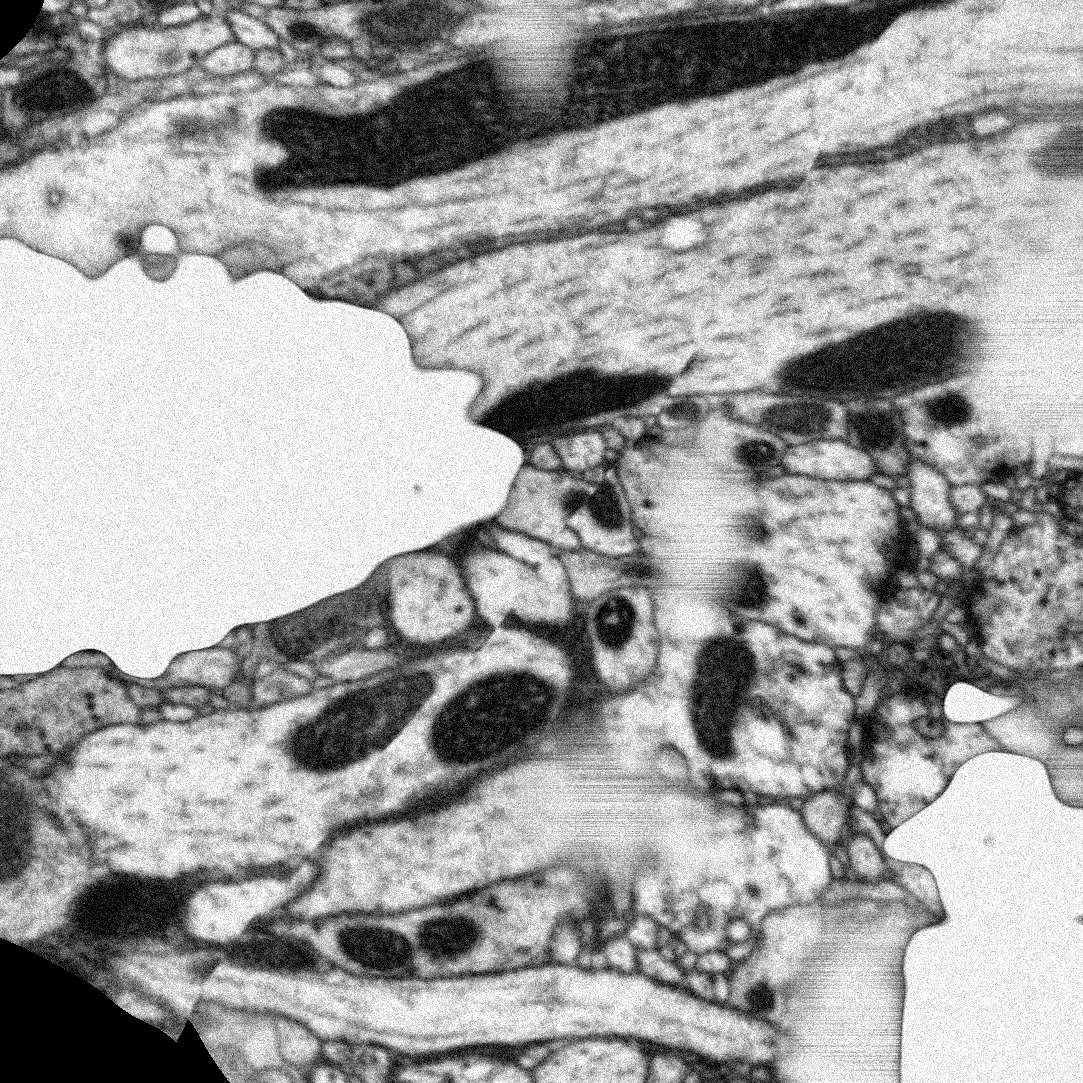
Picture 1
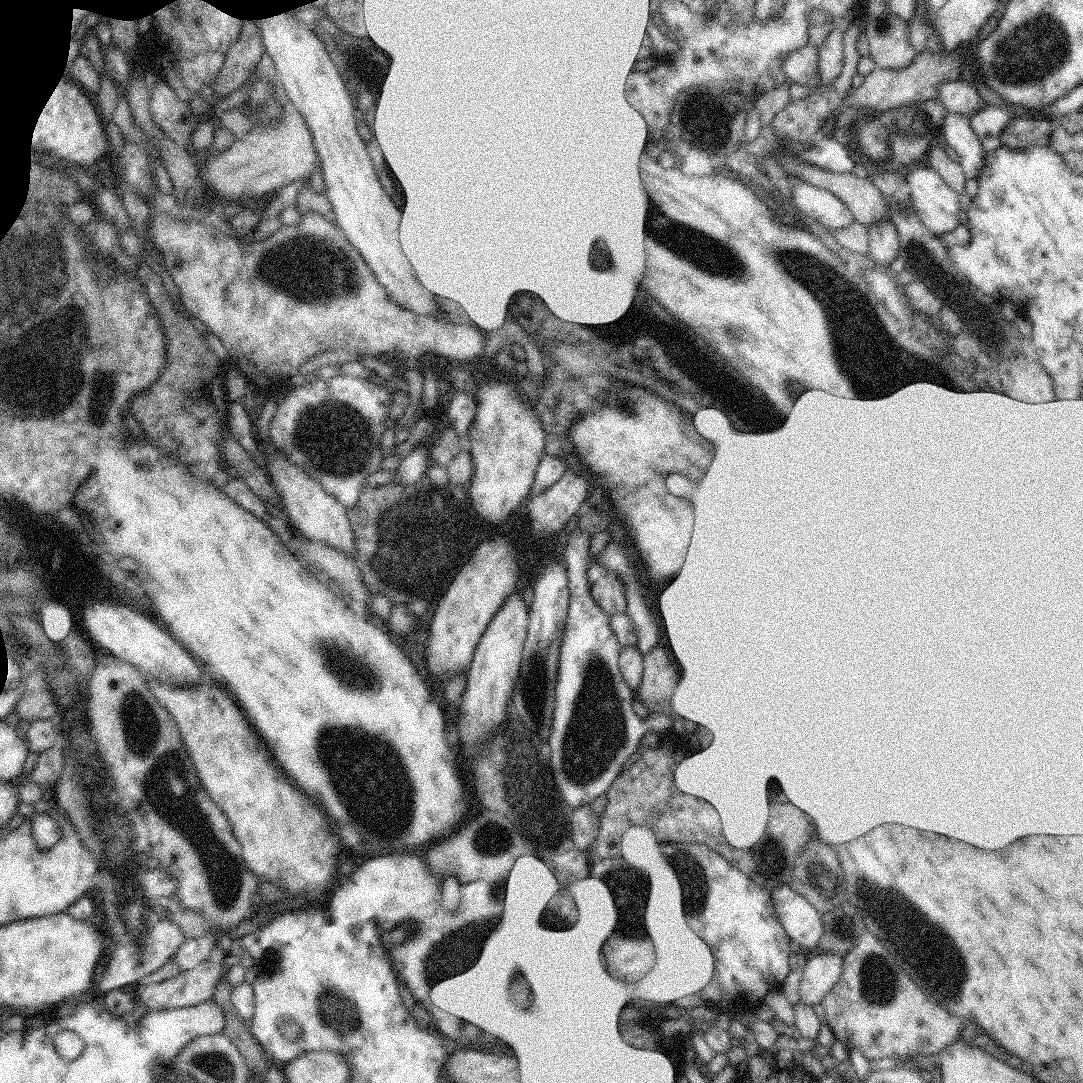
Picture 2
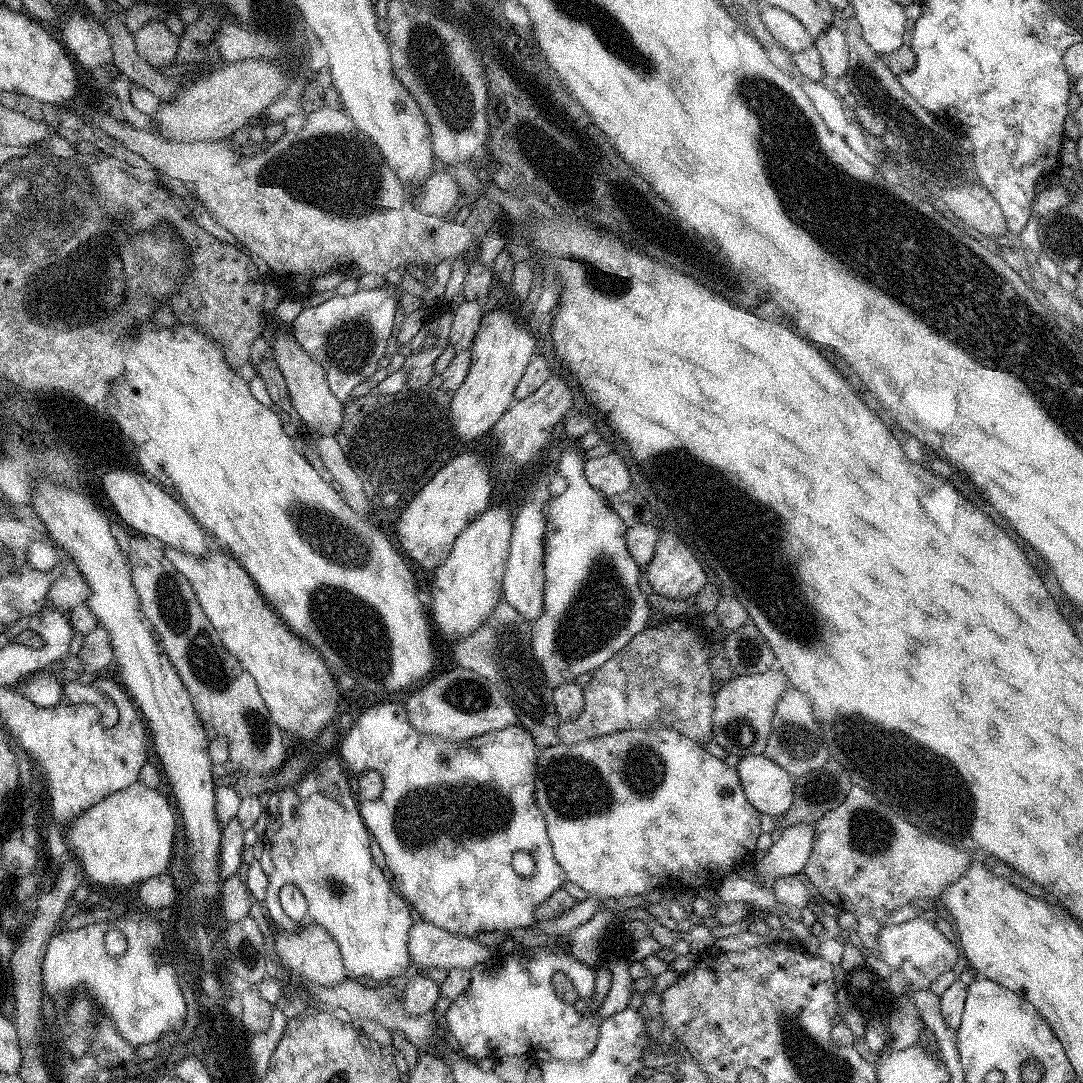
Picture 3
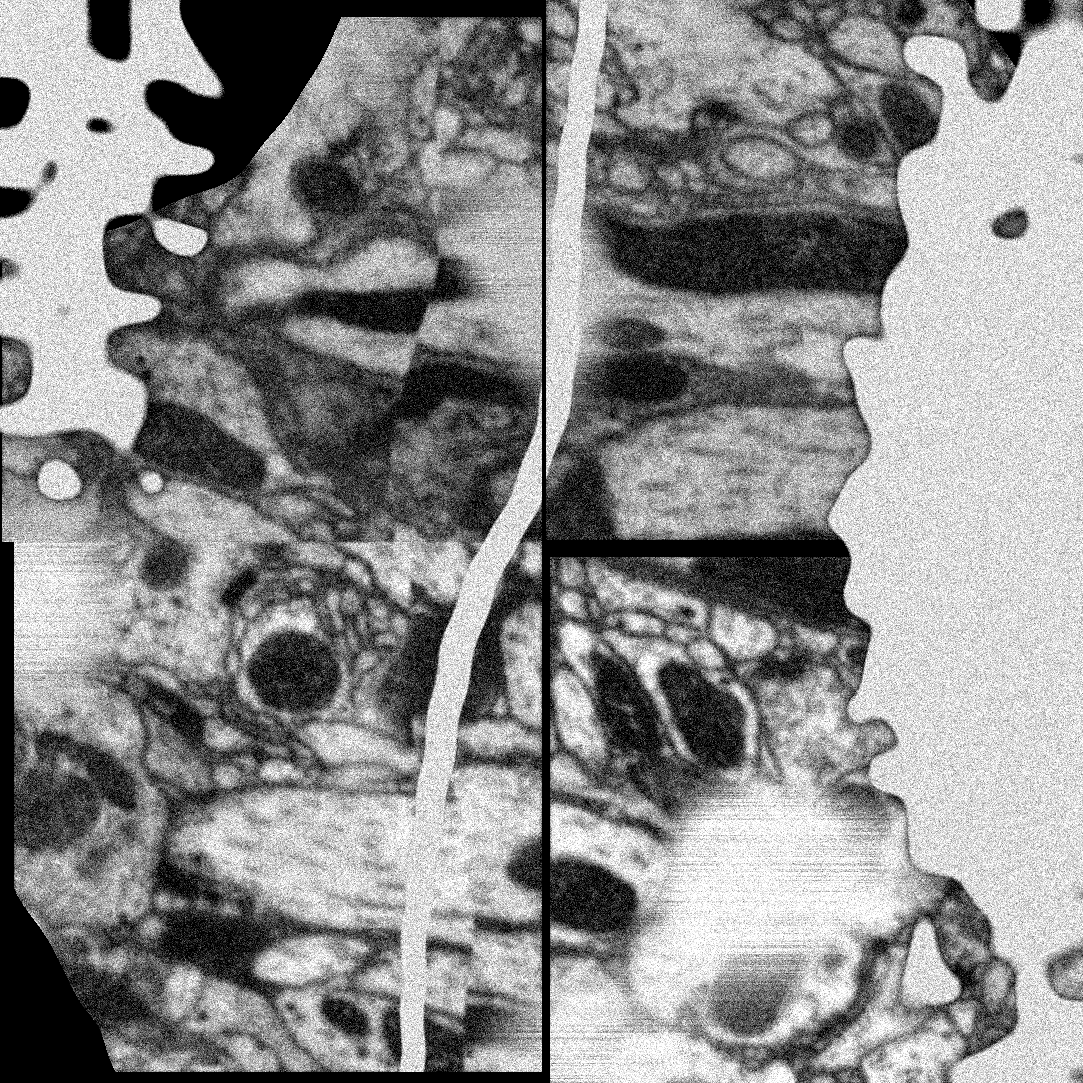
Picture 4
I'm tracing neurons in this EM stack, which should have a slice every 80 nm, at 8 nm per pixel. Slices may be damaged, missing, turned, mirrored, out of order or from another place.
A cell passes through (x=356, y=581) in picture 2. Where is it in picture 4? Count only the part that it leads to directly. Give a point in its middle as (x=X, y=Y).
(x=351, y=777)

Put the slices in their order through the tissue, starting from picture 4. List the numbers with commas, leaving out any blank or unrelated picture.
4, 2, 3, 1

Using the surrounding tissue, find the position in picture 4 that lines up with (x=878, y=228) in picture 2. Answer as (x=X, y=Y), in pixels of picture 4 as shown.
(x=529, y=153)

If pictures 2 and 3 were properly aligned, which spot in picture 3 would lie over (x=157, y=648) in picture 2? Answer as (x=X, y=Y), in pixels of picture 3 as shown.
(x=183, y=531)

